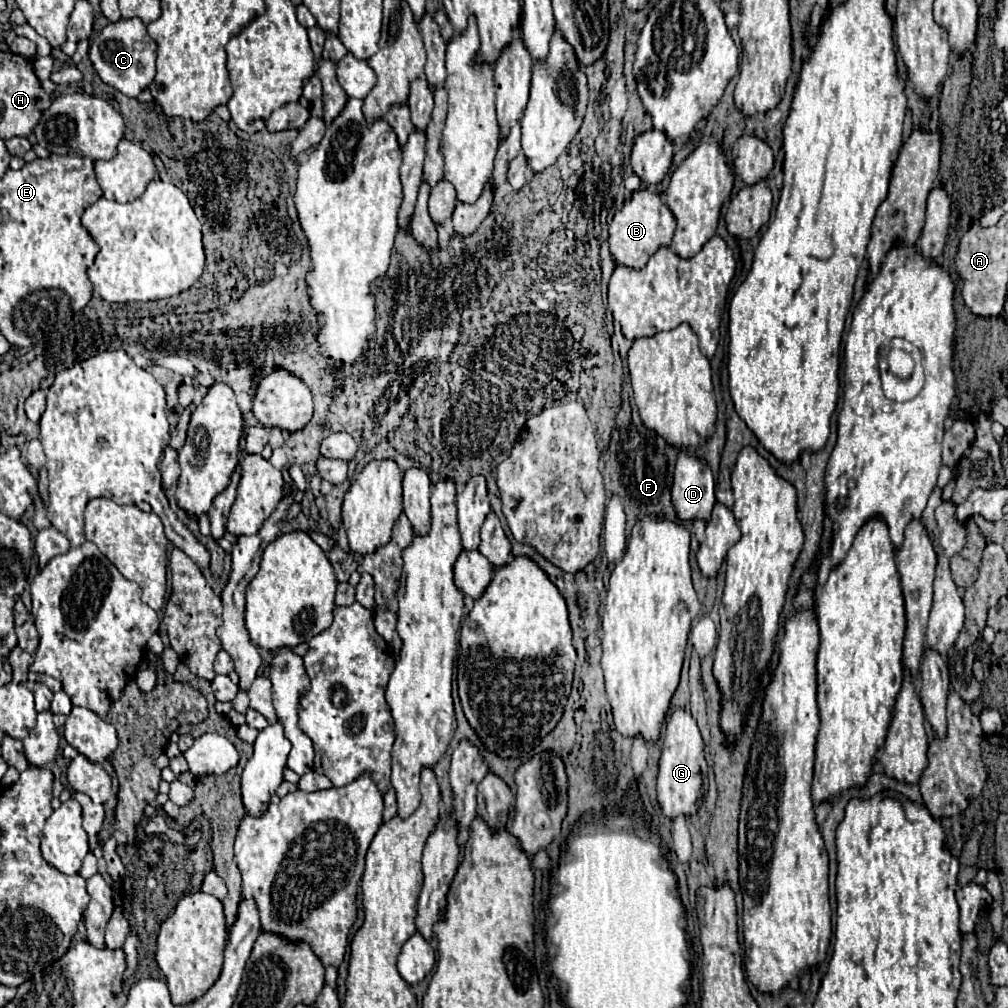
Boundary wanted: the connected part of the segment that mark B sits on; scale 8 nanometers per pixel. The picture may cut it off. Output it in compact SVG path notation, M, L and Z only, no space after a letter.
M642 189L632 195L632 199L614 215L610 223L610 255L616 265L642 269L660 247L670 247L674 229L676 219L672 211L662 203L660 195Z

